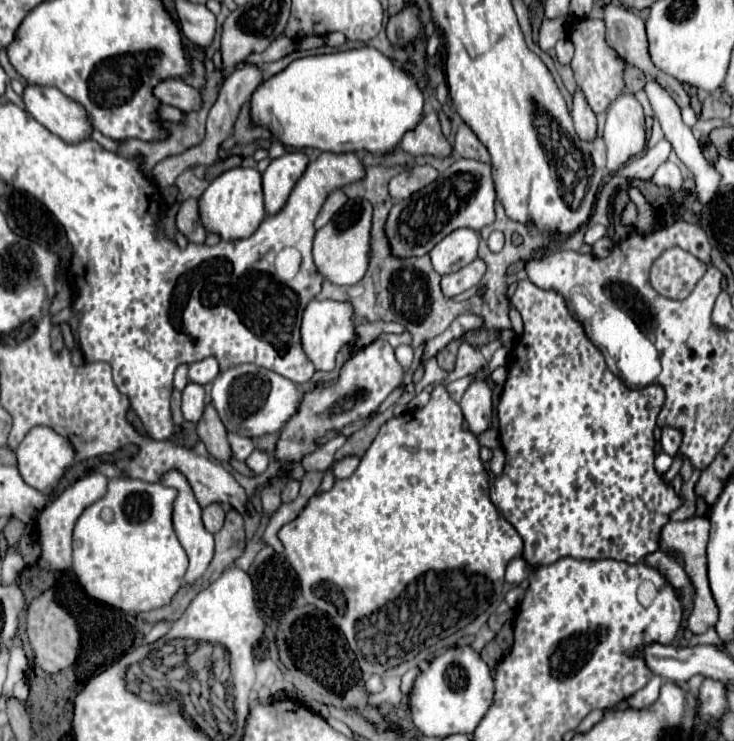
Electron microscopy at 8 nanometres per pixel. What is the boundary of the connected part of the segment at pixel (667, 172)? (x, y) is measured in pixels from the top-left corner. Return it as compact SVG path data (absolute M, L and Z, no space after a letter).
M663 164L657 168L655 176L653 176L653 182L657 186L665 186L669 188L671 192L679 192L683 188L683 178L681 178L681 172L675 164Z

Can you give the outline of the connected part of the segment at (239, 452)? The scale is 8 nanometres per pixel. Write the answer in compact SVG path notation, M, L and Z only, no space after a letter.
M229 432L229 444L231 444L231 450L233 450L233 456L237 460L247 460L247 456L255 450L255 442L251 438L245 438L245 436L239 436L235 432Z

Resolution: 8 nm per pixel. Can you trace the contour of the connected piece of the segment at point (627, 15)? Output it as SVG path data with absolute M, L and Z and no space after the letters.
M617 4L605 6L603 12L605 12L605 26L607 26L607 42L609 42L609 46L613 46L613 50L617 50L617 54L625 62L629 62L631 66L637 66L639 70L643 70L647 78L657 80L673 96L673 100L679 104L679 108L687 108L689 106L689 94L683 90L681 82L677 82L673 76L669 76L663 70L659 70L657 66L653 66L653 60L649 58L649 44L647 44L647 34L645 34L645 22L637 14L629 12L629 10L625 10L623 6L617 6Z

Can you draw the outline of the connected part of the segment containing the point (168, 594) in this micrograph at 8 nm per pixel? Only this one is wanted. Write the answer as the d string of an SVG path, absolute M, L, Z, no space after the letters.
M113 478L109 480L107 494L79 516L73 532L73 572L91 598L123 612L151 612L167 606L175 598L177 590L183 586L189 564L187 554L173 532L171 506L175 496L175 488L161 486L159 482L149 484L135 478Z

